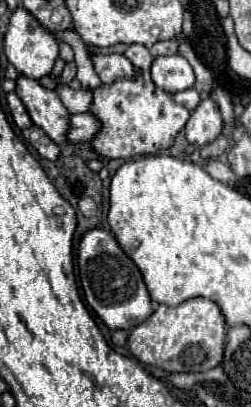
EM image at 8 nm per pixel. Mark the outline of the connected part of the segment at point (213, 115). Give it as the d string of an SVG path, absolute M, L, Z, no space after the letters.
M203 97L197 109L191 111L191 117L185 125L185 137L193 145L205 145L215 141L221 135L221 129L223 119L217 103L211 97Z

